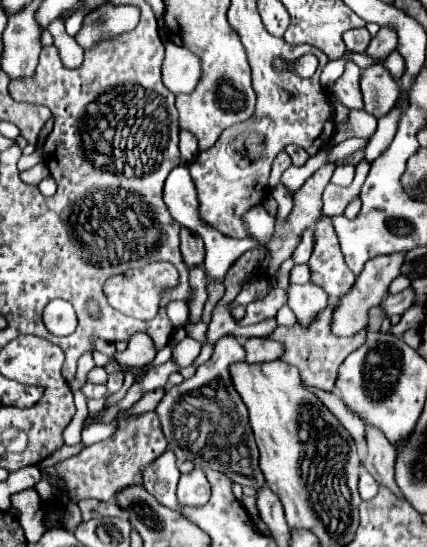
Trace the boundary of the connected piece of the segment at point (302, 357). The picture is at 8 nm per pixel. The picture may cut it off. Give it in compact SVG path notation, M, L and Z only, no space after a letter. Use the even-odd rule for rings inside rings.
M324 308L324 312L320 312L320 316L316 316L316 324L312 324L312 328L300 328L300 324L296 324L294 328L284 328L278 326L270 336L270 340L278 340L284 344L284 354L280 356L280 360L292 364L298 368L300 378L306 386L310 388L320 388L320 390L332 390L334 388L334 380L338 376L338 366L344 362L344 358L354 352L364 340L366 340L366 332L368 328L360 330L354 336L348 338L340 338L334 336L330 332L330 320L332 320L332 310ZM326 326L326 328L324 328Z

